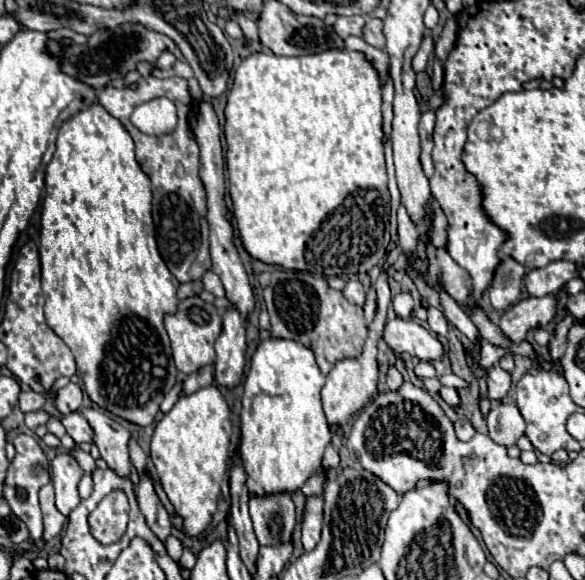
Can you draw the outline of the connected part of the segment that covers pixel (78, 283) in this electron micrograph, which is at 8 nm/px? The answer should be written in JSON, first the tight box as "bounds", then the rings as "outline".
{"bounds":[38,103,178,427],"outline":[[[92,103],[88,109],[78,111],[68,121],[62,123],[62,127],[58,131],[58,139],[56,139],[56,153],[54,153],[52,161],[48,163],[48,167],[46,167],[46,195],[44,195],[44,203],[42,203],[41,207],[38,250],[41,267],[41,287],[42,291],[44,291],[44,297],[46,297],[44,316],[46,323],[54,329],[54,333],[74,353],[74,359],[76,359],[76,365],[78,365],[76,373],[82,379],[84,389],[90,395],[90,399],[96,405],[100,405],[106,411],[110,411],[112,415],[118,415],[118,417],[122,417],[122,419],[126,419],[130,423],[142,425],[142,427],[150,425],[154,421],[162,397],[172,389],[174,379],[176,379],[176,367],[174,367],[174,361],[172,361],[172,351],[170,351],[170,339],[166,335],[162,317],[164,317],[164,313],[174,313],[176,311],[178,297],[176,297],[174,277],[168,271],[166,263],[162,261],[158,245],[156,245],[155,225],[152,223],[152,215],[150,215],[150,199],[152,199],[150,181],[148,181],[148,175],[140,169],[140,163],[136,161],[134,141],[132,141],[130,133],[100,103]]]}

